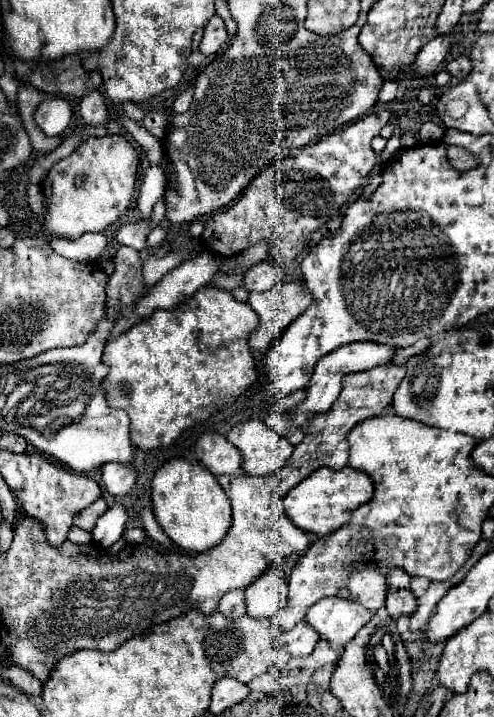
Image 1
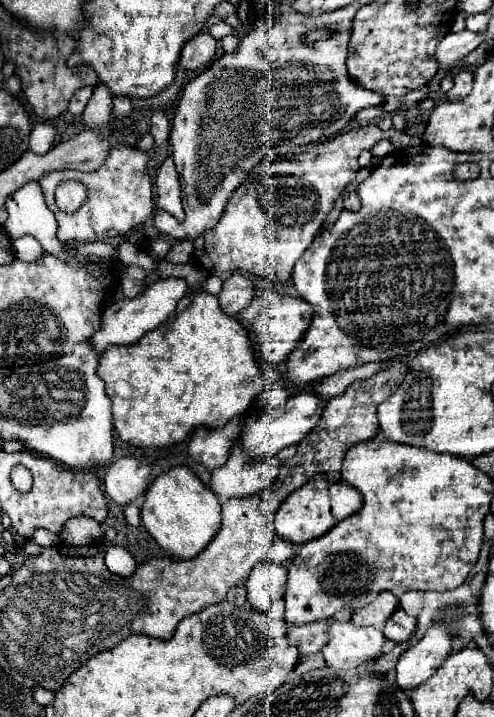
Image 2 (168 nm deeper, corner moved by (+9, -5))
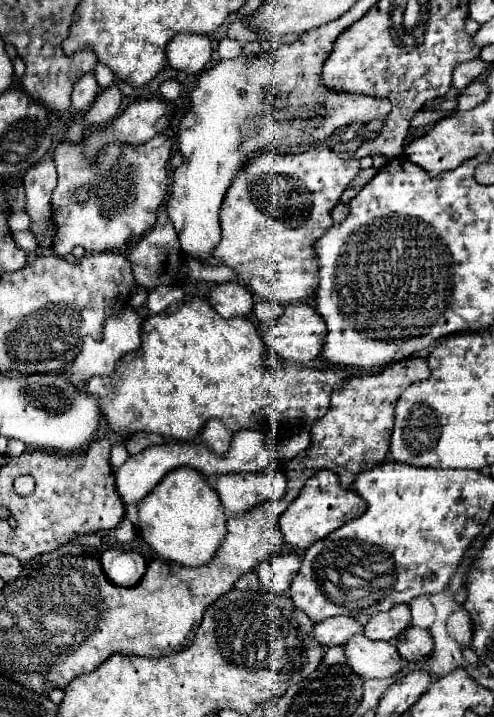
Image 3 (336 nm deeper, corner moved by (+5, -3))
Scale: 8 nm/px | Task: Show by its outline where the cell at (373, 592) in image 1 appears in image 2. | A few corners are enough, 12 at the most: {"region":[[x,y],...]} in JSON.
{"region":[[382,592],[368,608],[354,612],[356,626],[382,626],[400,606]]}

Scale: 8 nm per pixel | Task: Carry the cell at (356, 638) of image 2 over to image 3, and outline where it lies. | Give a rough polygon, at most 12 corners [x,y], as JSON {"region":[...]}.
{"region":[[354,634],[346,664],[362,678],[388,678],[402,668],[392,642]]}

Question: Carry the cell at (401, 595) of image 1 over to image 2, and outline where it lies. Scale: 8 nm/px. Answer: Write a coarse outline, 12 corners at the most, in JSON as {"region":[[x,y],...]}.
{"region":[[402,608],[384,624],[384,636],[396,644],[408,642],[416,618]]}

